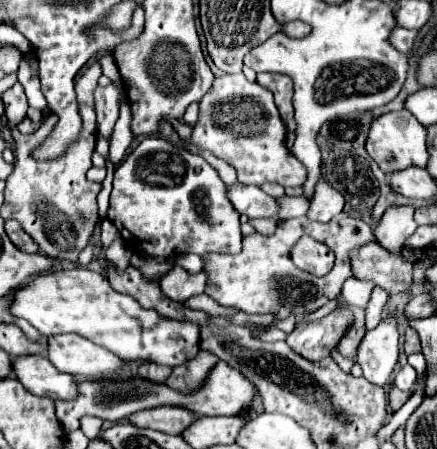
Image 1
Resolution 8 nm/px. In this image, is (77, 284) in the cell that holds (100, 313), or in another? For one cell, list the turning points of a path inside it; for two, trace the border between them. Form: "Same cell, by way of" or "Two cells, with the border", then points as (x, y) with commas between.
Same cell, by way of (84, 301)

